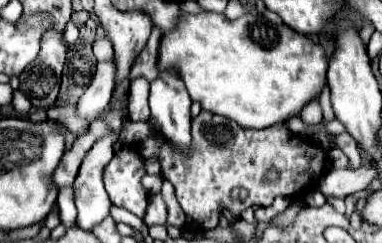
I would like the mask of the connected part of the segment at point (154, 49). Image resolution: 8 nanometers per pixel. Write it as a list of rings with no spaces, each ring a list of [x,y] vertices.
[[[154,27],[154,33],[150,35],[148,43],[144,45],[144,49],[140,51],[140,55],[136,57],[132,69],[130,69],[130,81],[136,77],[144,77],[148,81],[154,81],[158,77],[158,69],[156,69],[156,57],[158,57],[158,41],[160,41],[162,31],[158,27]]]

